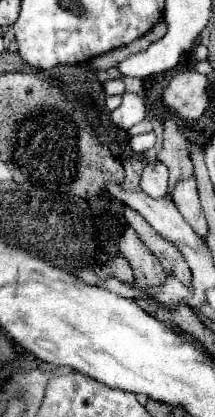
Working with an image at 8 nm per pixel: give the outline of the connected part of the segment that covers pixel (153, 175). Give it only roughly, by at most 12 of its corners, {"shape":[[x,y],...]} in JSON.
{"shape":[[148,164],[142,190],[152,198],[164,198],[168,170],[164,164]]}

